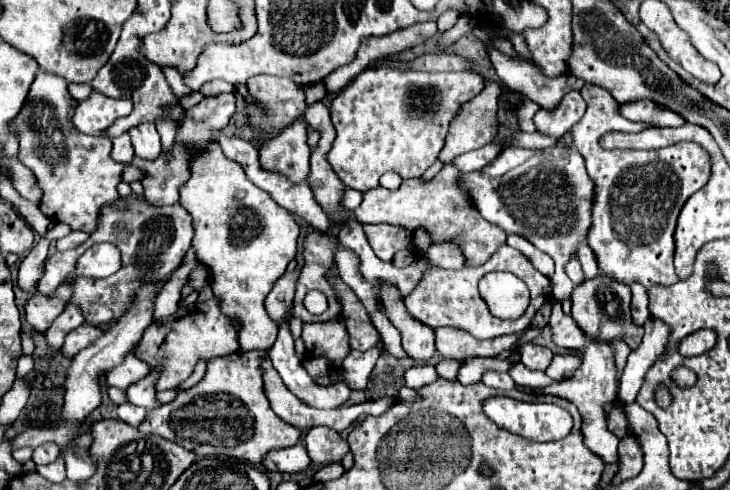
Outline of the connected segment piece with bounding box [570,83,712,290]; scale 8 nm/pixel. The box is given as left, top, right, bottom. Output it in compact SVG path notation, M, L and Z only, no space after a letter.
M586 83L580 92L587 103L586 114L570 128L570 134L596 184L588 246L598 260L600 274L622 284L640 282L646 290L656 284L672 286L678 282L672 266L676 218L684 202L710 180L710 154L694 142L660 150L604 150L600 138L606 132L632 132L648 126L620 116L618 102L606 89Z

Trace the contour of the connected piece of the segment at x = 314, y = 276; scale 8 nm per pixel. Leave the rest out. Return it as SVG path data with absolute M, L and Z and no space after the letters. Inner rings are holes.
M310 232L304 240L304 266L302 266L302 272L300 272L300 278L298 278L298 286L296 286L296 298L294 298L294 316L302 318L304 322L324 322L324 320L332 320L332 318L338 318L342 314L342 306L340 306L340 294L338 290L328 282L328 276L330 276L330 270L336 266L336 260L334 260L334 254L336 254L336 238L330 236L330 234L320 234L320 232ZM310 290L322 290L326 296L328 296L328 310L320 316L312 316L306 308L304 308L304 296L310 292Z

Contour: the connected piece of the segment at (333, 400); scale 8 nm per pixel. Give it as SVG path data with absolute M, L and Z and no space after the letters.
M292 310L286 314L286 318L280 322L278 326L278 338L272 346L272 350L268 352L270 354L270 360L272 360L272 366L278 370L282 382L286 382L286 386L290 388L292 394L296 394L302 402L306 402L308 406L312 408L320 408L320 410L332 410L332 408L338 408L342 406L348 398L350 398L350 386L346 386L346 382L340 382L340 384L334 384L334 386L318 386L312 376L306 372L306 368L302 366L300 358L296 356L294 352L294 336L290 332L290 318L292 318Z

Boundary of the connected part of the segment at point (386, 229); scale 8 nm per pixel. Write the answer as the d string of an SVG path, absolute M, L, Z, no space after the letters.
M364 224L364 234L380 260L392 262L398 250L404 250L412 238L412 232L390 224Z

